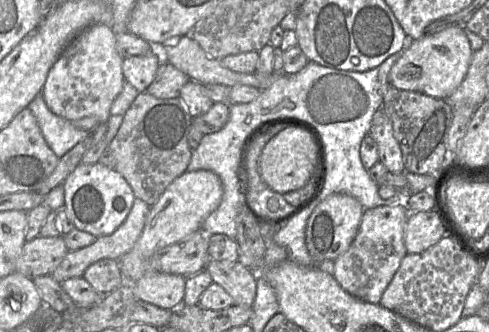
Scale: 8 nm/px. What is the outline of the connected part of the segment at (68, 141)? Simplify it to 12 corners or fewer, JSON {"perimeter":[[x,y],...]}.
{"perimeter":[[41,94],[27,108],[58,158],[91,133],[52,113]]}

